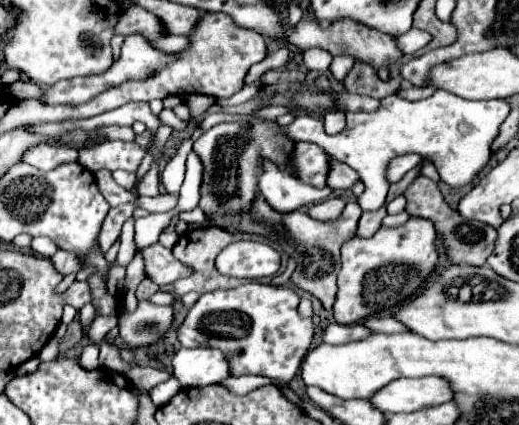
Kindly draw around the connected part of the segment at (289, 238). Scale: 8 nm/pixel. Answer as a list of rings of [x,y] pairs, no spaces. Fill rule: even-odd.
[[[261,193],[255,195],[255,201],[251,203],[251,209],[247,213],[243,213],[243,217],[233,217],[233,219],[225,219],[225,217],[215,217],[209,215],[209,219],[213,223],[217,223],[219,227],[233,227],[239,229],[241,233],[253,233],[253,235],[263,235],[267,239],[271,239],[273,243],[277,243],[289,257],[295,259],[297,269],[291,275],[291,281],[295,287],[311,293],[313,297],[317,297],[323,307],[327,311],[331,311],[333,303],[335,303],[335,293],[337,293],[337,273],[339,273],[339,249],[345,241],[349,241],[351,237],[355,237],[357,231],[357,221],[361,217],[361,209],[357,201],[349,201],[341,213],[341,217],[333,223],[319,223],[315,219],[311,219],[305,211],[295,211],[295,213],[275,213],[275,209],[271,209],[267,205],[267,201],[263,199]]]

